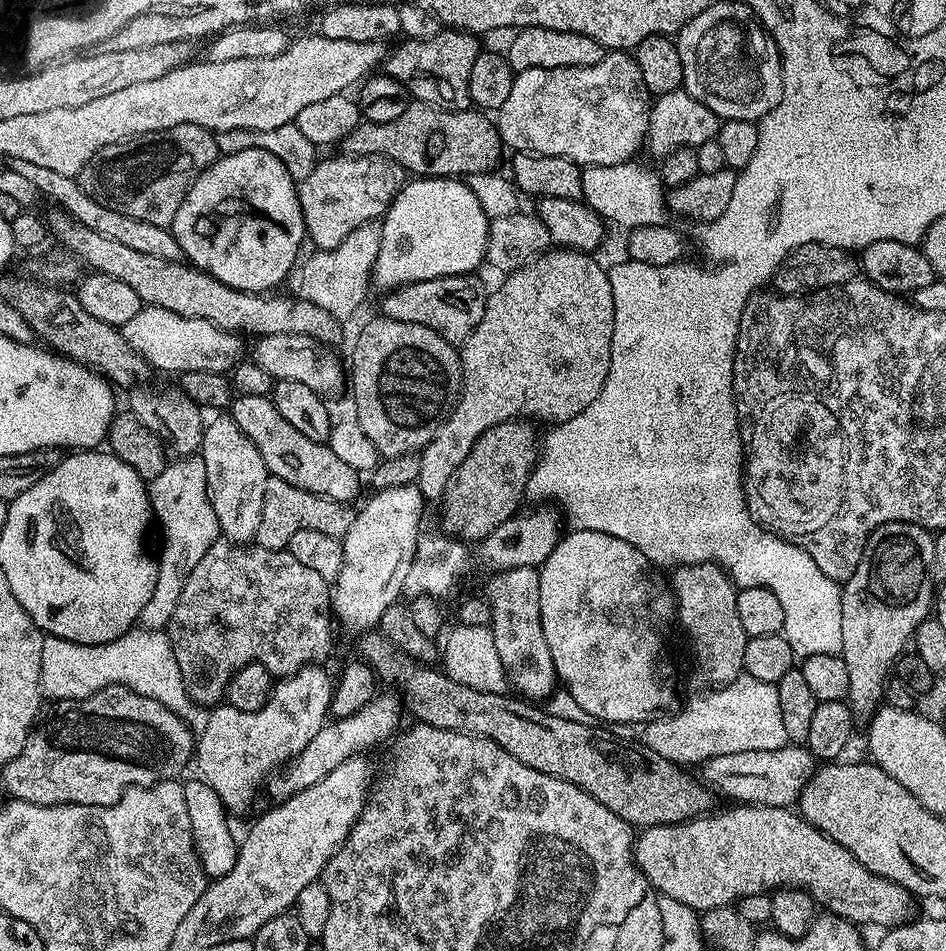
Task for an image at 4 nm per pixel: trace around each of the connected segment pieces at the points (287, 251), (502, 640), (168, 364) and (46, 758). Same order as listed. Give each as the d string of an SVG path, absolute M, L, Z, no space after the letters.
M264 149L217 155L216 161L192 183L186 198L182 198L170 231L193 268L210 273L218 282L240 292L257 294L271 293L276 290L271 288L278 287L291 272L293 275L298 264L296 255L306 244L298 184L292 180L286 165Z
M509 568L501 571L489 582L486 599L494 646L498 646L498 654L505 661L504 675L509 685L521 697L540 702L543 696L551 694L552 687L557 687L558 677L554 658L550 658L550 646L546 646L546 634L542 634L539 571L536 568Z
M144 304L121 326L120 333L130 346L147 362L149 369L179 374L190 370L228 374L239 364L244 355L244 344L235 332L214 326L202 318L183 317L162 306Z
M111 684L81 700L61 700L48 717L33 727L26 746L2 769L4 788L13 800L35 804L110 806L127 788L175 780L194 756L194 733L185 717L176 716L162 702L146 698L121 684Z

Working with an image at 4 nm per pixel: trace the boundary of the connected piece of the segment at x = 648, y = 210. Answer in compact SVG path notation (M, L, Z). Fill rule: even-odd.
M636 162L614 166L588 166L582 171L582 199L595 207L605 221L625 220L629 229L663 224L666 220L666 189L657 173L639 168Z

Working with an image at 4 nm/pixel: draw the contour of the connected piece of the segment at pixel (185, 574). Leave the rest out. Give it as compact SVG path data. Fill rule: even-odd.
M193 454L169 462L162 474L148 484L148 500L152 503L155 523L160 523L160 532L164 535L164 549L158 552L154 594L150 594L150 602L142 606L139 623L145 628L164 630L174 614L174 606L178 606L178 598L182 594L182 586L186 586L186 578L190 578L190 570L202 562L202 554L206 554L220 536L218 518L208 497L204 461Z

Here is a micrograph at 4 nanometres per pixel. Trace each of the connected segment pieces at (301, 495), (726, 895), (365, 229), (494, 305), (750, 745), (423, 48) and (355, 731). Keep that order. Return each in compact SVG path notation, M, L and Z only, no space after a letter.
M269 475L266 482L266 498L262 498L262 514L258 522L255 543L261 548L287 549L290 538L298 534L298 530L319 530L322 534L343 538L354 522L356 512L348 504L339 504L318 494L310 494L306 490L298 490L290 486L290 482L282 482L282 478Z
M741 804L728 806L732 808L724 808L713 810L702 816L693 816L690 820L684 820L681 824L658 824L643 829L635 837L634 840L634 859L640 873L643 874L651 882L653 888L656 889L660 896L669 896L678 902L682 902L686 906L696 909L697 913L703 914L709 912L711 908L726 908L735 905L743 896L750 894L758 894L759 892L771 893L773 890L781 888L798 888L801 892L808 893L821 909L827 910L831 915L840 916L844 920L849 920L851 924L857 926L865 926L864 924L873 924L879 930L887 930L897 928L899 924L909 923L912 912L912 903L914 897L911 892L907 892L902 886L898 886L894 882L890 882L886 878L882 878L878 874L874 874L870 870L866 870L866 866L862 866L862 862L858 862L858 858L854 858L854 854L850 854L850 850L846 850L838 842L834 842L825 832L820 832L808 820L800 815L799 811L793 810L791 807L771 808L770 806L758 806L757 804Z
M371 220L368 224L358 226L358 230L350 230L350 234L346 234L346 238L338 242L338 246L313 251L313 256L305 264L303 261L298 268L299 295L314 302L314 306L322 306L322 310L330 313L335 320L347 322L359 310L360 303L368 292L368 284L370 288L381 242L381 221Z
M553 247L547 252L540 253L535 260L529 260L524 267L517 268L515 272L507 273L501 279L504 281L501 282L500 289L496 293L493 291L489 295L486 302L486 310L482 314L482 322L478 322L478 326L474 326L474 330L467 336L459 349L460 374L462 377L460 399L456 401L454 410L449 414L447 422L440 427L438 434L434 434L431 442L419 453L422 467L418 469L418 478L415 485L420 489L425 501L439 501L443 497L446 490L446 482L450 482L450 474L454 474L454 470L458 470L458 466L462 466L462 461L466 458L466 454L470 454L474 442L478 442L478 438L488 428L493 428L494 425L501 424L507 420L533 418L532 416L537 416L540 420L552 420L548 422L569 420L574 418L574 414L582 414L582 410L586 410L586 406L590 406L590 402L594 402L594 398L598 398L598 394L602 394L602 386L606 386L606 374L610 374L614 298L610 290L610 282L608 281L605 265L600 265L595 260L596 258L595 255L586 252L575 252L573 248Z
M746 674L729 684L704 690L677 716L667 716L653 718L643 725L642 744L681 766L700 766L715 756L738 754L742 750L778 750L789 743L782 727L782 709L778 707L775 684L758 682Z
M441 30L429 40L405 39L404 44L387 53L382 68L387 75L406 86L413 101L433 104L448 112L466 112L472 104L468 93L470 69L474 66L474 58L478 58L482 50L482 44L476 40L479 39L473 33L459 30Z
M381 691L370 702L366 702L366 706L358 710L358 714L325 723L324 728L318 730L318 734L314 734L310 742L306 742L306 746L293 760L289 760L279 771L267 777L266 788L268 784L268 792L273 796L271 799L279 802L287 796L293 796L295 792L306 790L306 786L322 782L322 778L326 778L330 770L338 770L338 766L342 766L342 762L346 762L352 756L368 754L371 748L378 747L383 740L391 741L401 727L400 712L402 713L401 697Z

